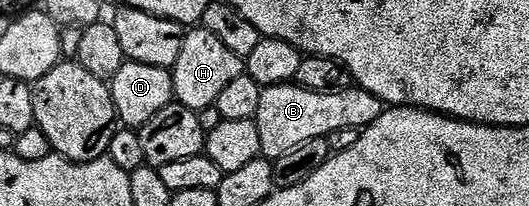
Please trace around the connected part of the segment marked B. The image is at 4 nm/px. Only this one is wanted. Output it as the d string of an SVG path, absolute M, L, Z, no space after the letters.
M282 83L262 88L254 121L261 132L263 155L274 161L285 157L289 149L305 145L305 141L327 139L337 130L354 127L365 129L373 121L377 121L384 110L382 101L358 85L348 85L333 91L310 91L295 83Z

